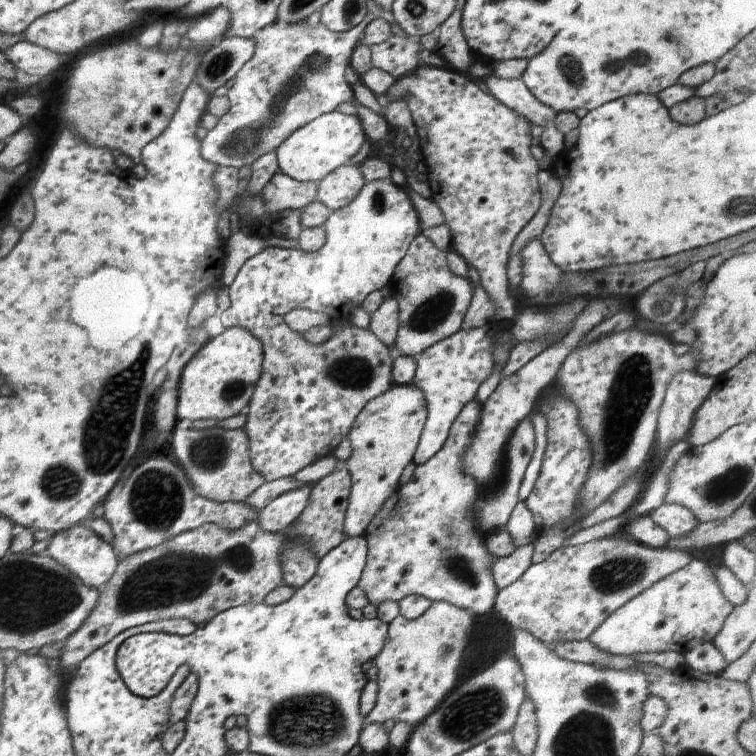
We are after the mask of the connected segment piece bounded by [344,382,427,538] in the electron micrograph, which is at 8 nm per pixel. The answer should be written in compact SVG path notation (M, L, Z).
M413 382L406 386L392 384L390 390L367 402L366 408L356 416L347 436L352 454L345 463L352 486L344 521L345 538L361 536L403 481L402 474L414 458L426 418L424 394Z

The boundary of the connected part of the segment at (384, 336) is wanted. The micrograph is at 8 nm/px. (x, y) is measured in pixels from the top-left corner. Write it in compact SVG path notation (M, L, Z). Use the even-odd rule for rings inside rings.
M390 297L372 314L369 329L389 348L394 347L399 325L398 302Z

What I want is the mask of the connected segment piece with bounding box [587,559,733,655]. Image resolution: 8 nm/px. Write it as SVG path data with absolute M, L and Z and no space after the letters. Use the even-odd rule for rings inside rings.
M692 559L690 564L680 570L669 574L638 596L629 600L624 606L617 608L600 626L587 638L596 648L611 655L644 654L644 652L674 652L686 653L693 646L712 643L714 636L724 626L726 618L732 612L733 604L726 600L720 590L720 584L714 576L714 570L706 562Z

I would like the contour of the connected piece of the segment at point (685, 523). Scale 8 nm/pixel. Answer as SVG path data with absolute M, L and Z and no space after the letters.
M662 503L649 516L668 532L670 538L682 538L698 526L696 516L680 505Z

